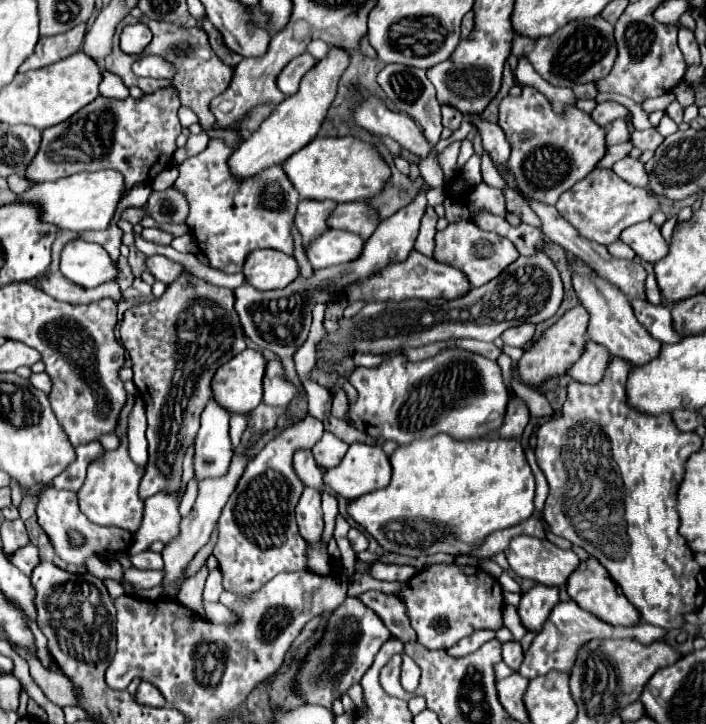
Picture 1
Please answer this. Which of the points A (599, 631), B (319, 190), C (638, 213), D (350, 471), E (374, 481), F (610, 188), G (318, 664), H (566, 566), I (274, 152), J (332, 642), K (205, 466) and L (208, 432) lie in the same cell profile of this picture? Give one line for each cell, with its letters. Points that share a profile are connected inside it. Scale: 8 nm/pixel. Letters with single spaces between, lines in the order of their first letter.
A
B
C F
D E
G J
H
I
K L

